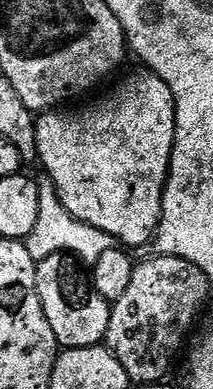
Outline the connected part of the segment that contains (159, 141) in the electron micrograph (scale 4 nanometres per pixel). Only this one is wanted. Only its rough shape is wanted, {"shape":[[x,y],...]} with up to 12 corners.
{"shape":[[151,71],[36,117],[74,219],[156,236],[176,100]]}

